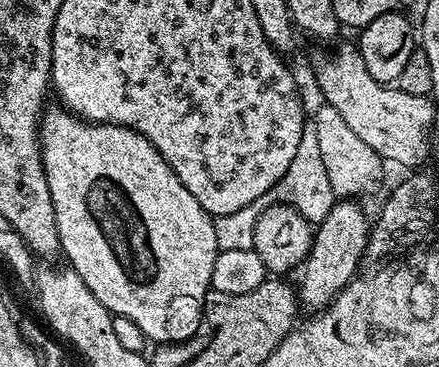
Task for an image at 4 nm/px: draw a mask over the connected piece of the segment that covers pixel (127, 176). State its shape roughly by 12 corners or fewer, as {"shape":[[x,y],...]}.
{"shape":[[40,115],[60,248],[109,314],[184,342],[213,215],[129,126]]}

